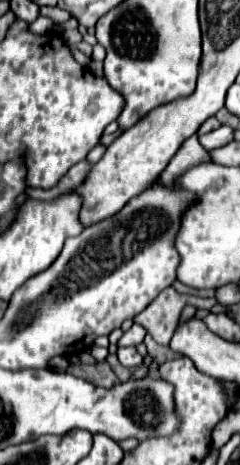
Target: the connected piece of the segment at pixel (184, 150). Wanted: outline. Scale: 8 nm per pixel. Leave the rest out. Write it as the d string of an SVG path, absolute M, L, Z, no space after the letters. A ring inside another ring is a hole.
M194 134L194 136L190 136L190 138L182 144L182 148L178 150L178 154L170 160L170 164L166 166L164 174L158 178L158 184L170 188L172 182L174 182L180 174L184 174L190 166L196 166L198 162L210 162L210 158L206 158L206 150L202 148L202 144L200 144L200 140L198 140L198 134Z

